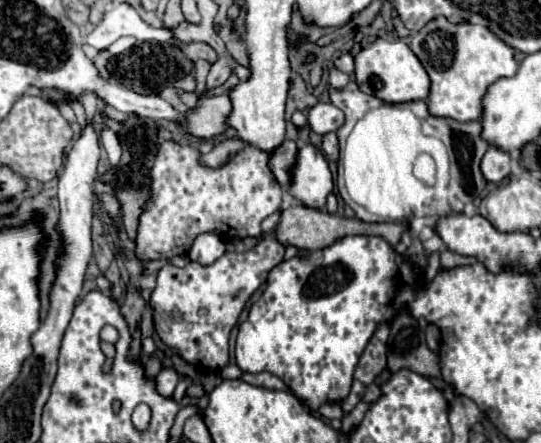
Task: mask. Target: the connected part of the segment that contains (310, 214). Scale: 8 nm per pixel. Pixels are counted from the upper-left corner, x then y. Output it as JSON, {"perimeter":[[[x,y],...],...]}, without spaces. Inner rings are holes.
{"perimeter":[[[295,203],[289,209],[285,209],[281,215],[281,223],[277,227],[277,241],[283,245],[293,245],[299,251],[317,251],[317,249],[325,249],[333,245],[335,241],[347,235],[377,235],[377,237],[383,237],[389,245],[397,245],[401,241],[401,235],[407,231],[407,227],[409,227],[407,221],[405,223],[363,223],[357,217],[353,219],[337,217],[329,211],[321,211],[321,209],[305,207],[303,203]]]}

